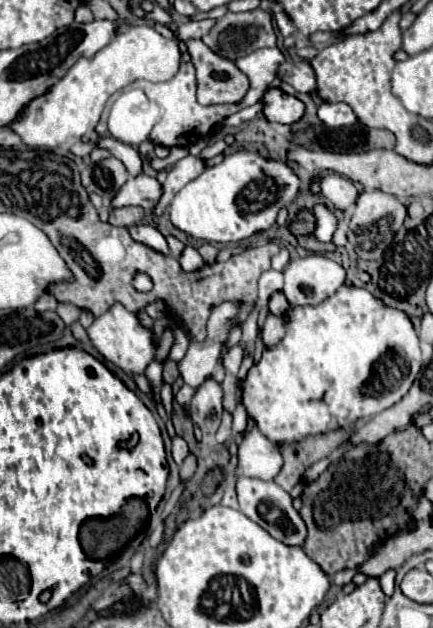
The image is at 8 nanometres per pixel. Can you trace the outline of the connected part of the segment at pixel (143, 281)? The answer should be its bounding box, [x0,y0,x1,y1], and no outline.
[132,272,152,292]

